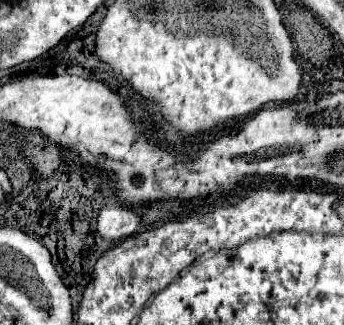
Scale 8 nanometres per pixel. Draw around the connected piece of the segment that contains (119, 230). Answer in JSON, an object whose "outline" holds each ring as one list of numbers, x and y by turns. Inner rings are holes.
{"outline":[[117,201,107,203,101,213,99,213,99,225,97,225,97,233,109,241,109,243,117,243,121,239,127,239,135,233,137,225,139,225,139,215,123,205,119,205]]}

